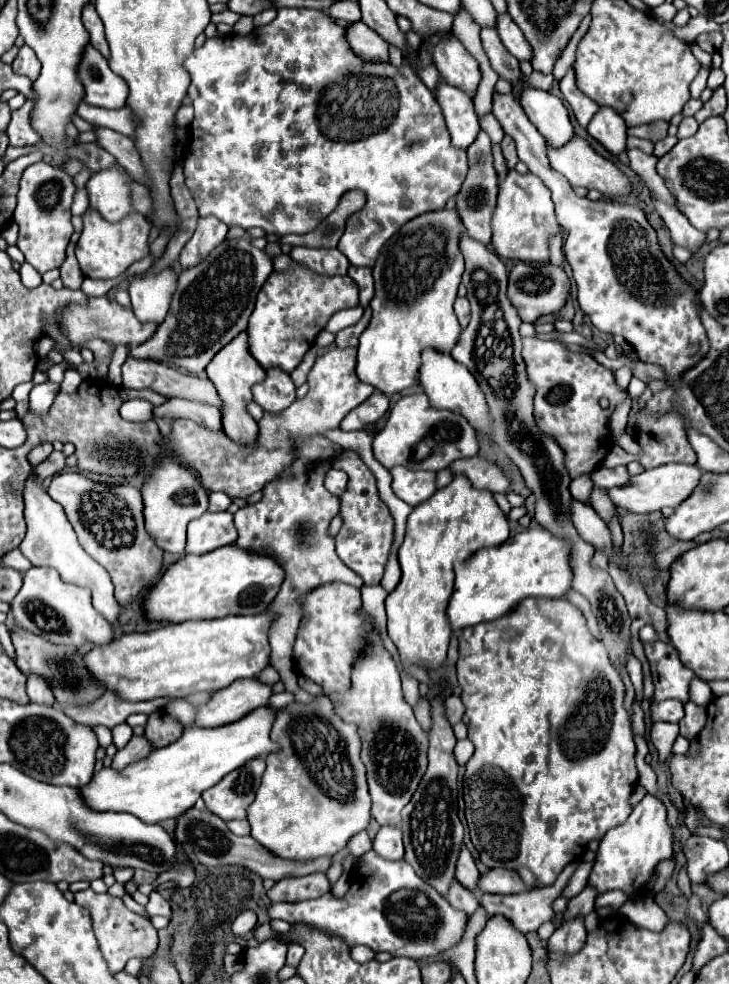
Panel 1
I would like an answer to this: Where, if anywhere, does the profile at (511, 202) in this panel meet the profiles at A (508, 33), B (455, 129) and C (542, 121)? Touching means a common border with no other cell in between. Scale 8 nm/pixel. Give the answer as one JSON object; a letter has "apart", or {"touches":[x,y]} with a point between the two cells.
{"A":"apart","B":"apart","C":"apart"}

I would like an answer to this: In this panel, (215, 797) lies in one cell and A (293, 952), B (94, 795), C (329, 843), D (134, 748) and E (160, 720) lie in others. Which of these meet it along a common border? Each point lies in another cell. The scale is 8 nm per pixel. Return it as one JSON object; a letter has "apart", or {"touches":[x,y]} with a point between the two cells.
{"A":"apart","B":{"touches":[229,772]},"C":{"touches":[257,788]},"D":"apart","E":"apart"}

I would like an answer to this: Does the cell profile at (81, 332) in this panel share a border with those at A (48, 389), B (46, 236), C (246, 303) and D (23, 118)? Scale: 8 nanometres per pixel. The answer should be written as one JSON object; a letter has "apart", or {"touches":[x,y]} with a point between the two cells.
{"A":"apart","B":"apart","C":{"touches":[146,339]},"D":"apart"}

